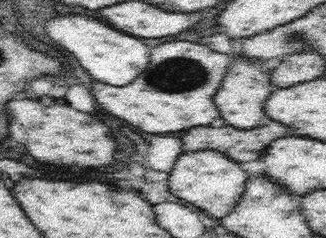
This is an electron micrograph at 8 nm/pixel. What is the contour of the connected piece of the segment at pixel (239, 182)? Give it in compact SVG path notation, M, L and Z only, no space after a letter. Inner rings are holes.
M202 149L178 156L169 173L168 185L171 194L178 199L192 203L206 215L221 220L236 207L247 181L247 172L242 170L240 163L232 161L219 151Z

